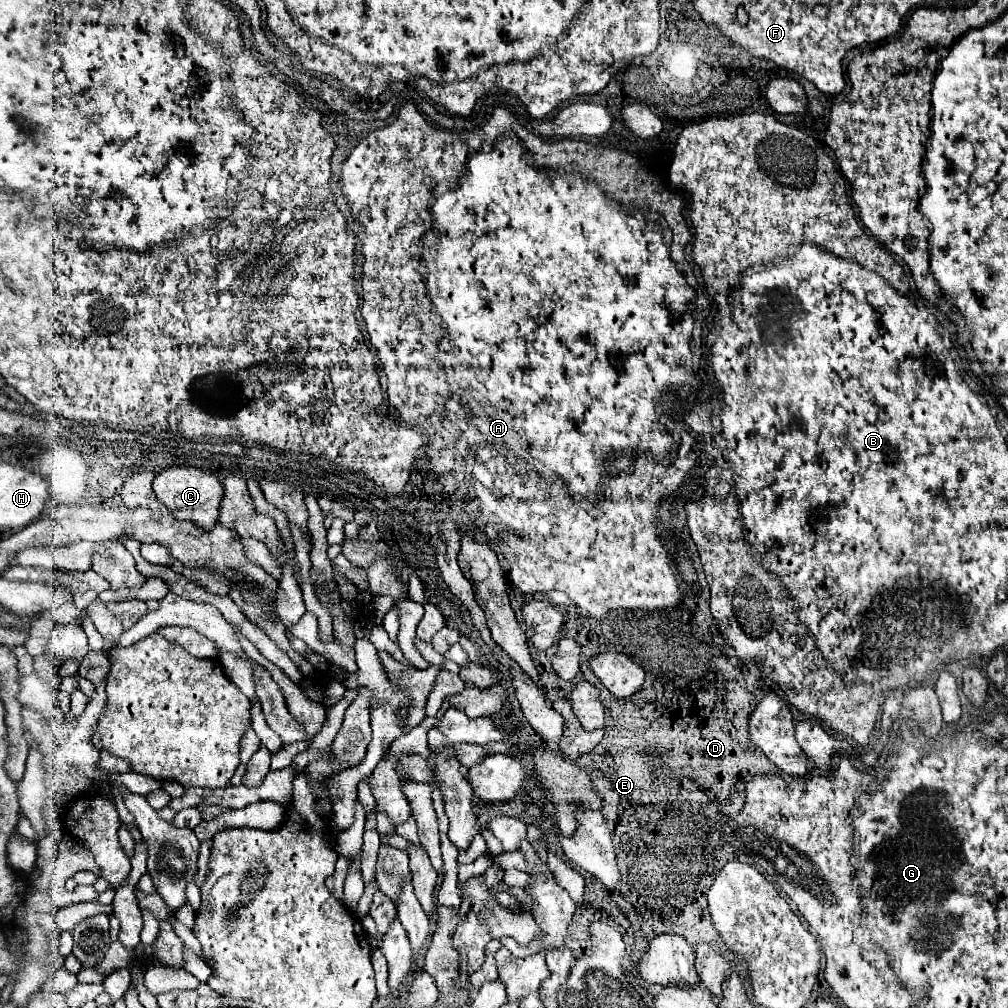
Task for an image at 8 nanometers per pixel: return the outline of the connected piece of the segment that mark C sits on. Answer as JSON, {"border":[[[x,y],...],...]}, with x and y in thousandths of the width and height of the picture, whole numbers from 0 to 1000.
{"border":[[[167,463],[159,467],[151,479],[155,493],[175,511],[175,515],[188,515],[200,525],[208,525],[216,517],[216,503],[222,485],[212,469],[196,463]]]}

